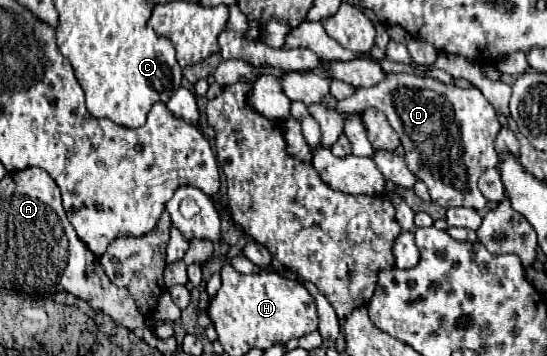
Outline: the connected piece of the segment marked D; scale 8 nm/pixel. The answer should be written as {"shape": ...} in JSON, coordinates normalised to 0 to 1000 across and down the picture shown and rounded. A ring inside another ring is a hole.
{"shape":[[[707,202],[693,236],[653,247],[649,264],[616,292],[616,315],[627,331],[645,315],[660,320],[671,303],[689,303],[707,326],[744,427],[740,455],[748,478],[784,522],[788,562],[795,573],[810,584],[850,579],[868,590],[883,590],[890,579],[887,551],[872,528],[872,506],[887,472],[912,461],[901,393],[916,348],[905,303],[876,247],[846,253],[781,213]]]}

